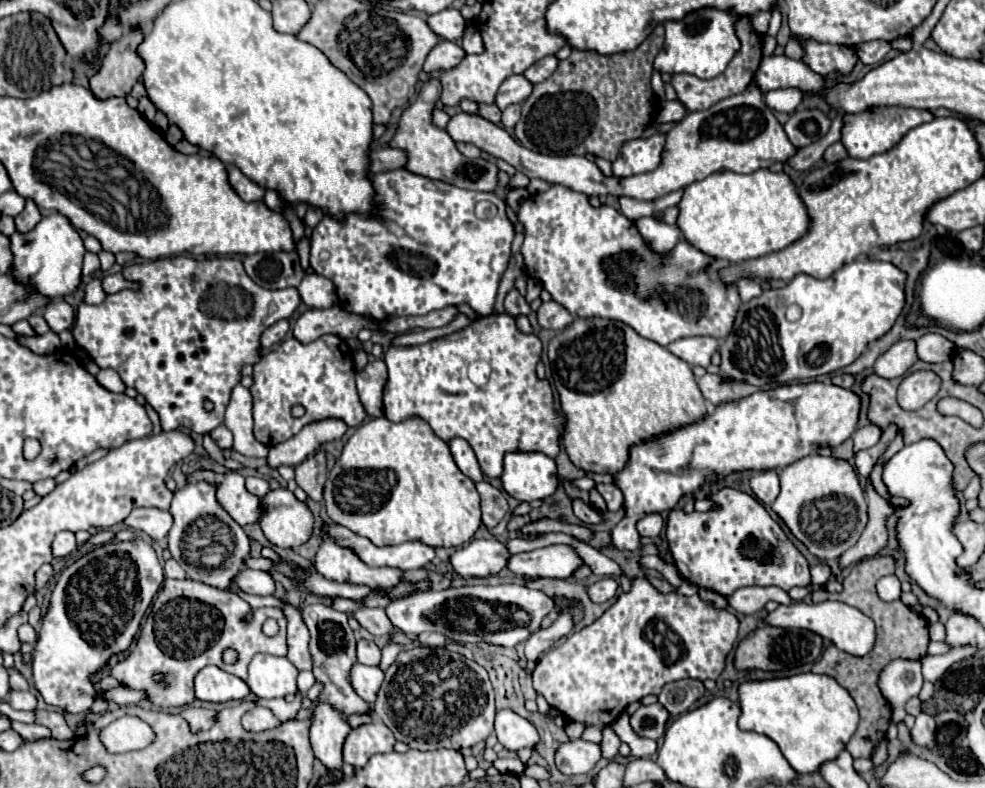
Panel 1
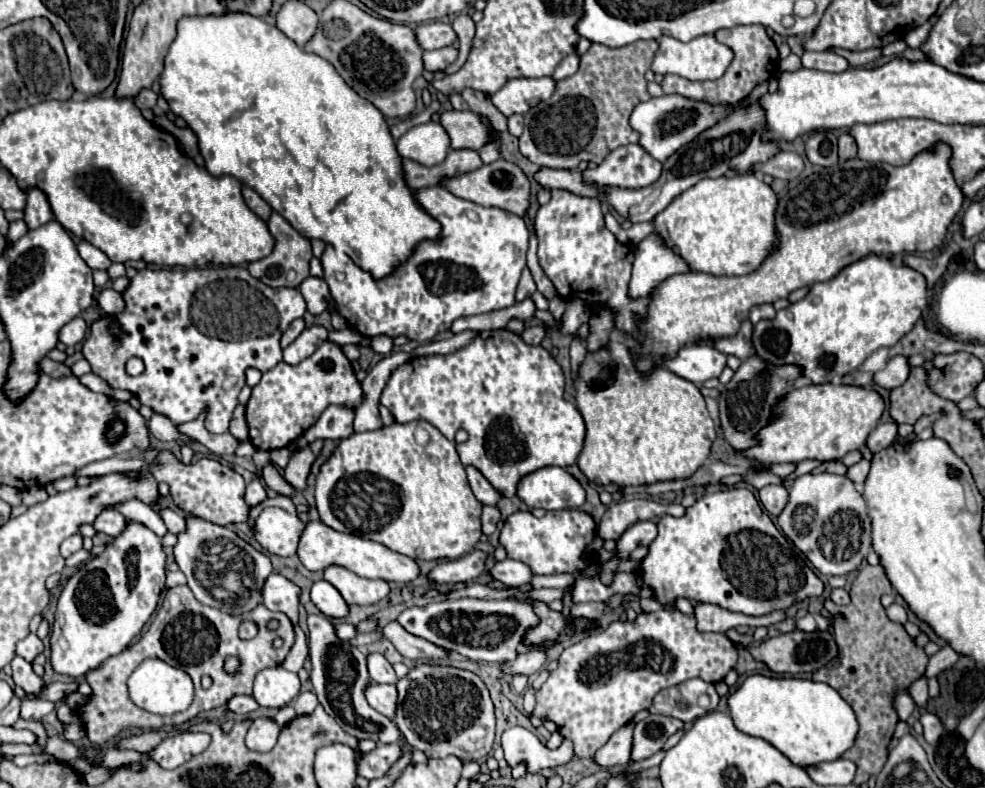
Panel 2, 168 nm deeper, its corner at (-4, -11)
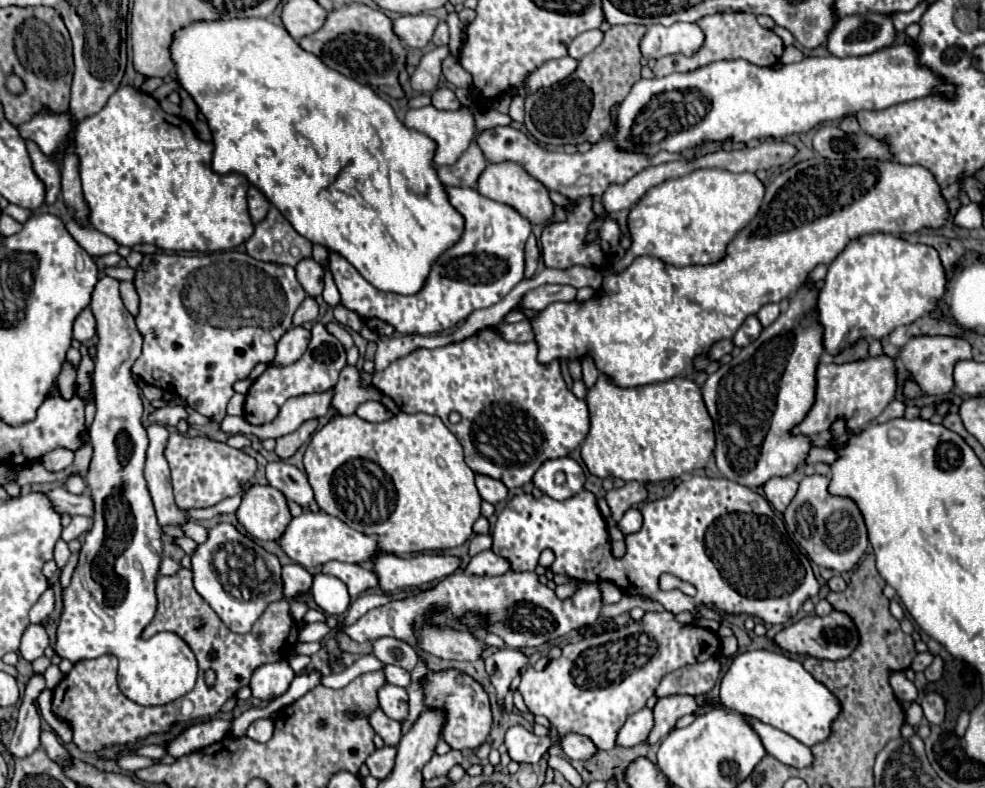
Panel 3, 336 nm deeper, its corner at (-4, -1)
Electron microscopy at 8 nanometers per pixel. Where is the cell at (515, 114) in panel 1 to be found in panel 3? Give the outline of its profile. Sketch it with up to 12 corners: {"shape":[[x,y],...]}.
{"shape":[[514,97],[510,113],[514,121],[524,121],[524,99]]}

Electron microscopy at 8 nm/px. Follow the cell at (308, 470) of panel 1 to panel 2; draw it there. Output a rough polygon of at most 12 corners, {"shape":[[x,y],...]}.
{"shape":[[322,441],[290,451],[284,479],[294,489],[306,487],[310,465],[322,449]]}

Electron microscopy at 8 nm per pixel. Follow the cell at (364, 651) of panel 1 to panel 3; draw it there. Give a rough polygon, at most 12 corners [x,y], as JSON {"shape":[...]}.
{"shape":[[384,665],[388,683],[408,687],[410,673],[402,667]]}

